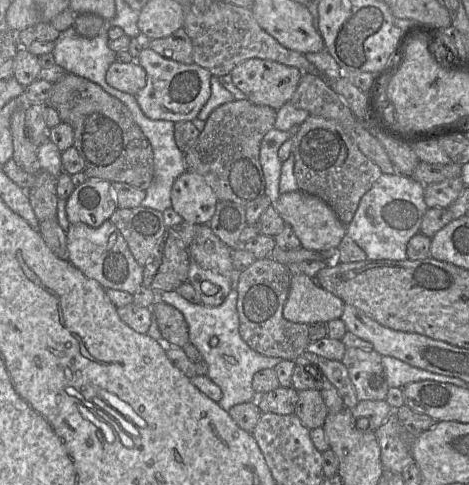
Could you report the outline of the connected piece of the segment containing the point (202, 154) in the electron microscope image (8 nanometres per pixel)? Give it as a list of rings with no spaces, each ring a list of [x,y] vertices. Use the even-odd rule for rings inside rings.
[[[248,99],[233,100],[215,108],[205,121],[196,142],[184,153],[186,171],[199,175],[211,187],[218,200],[232,201],[248,207],[265,195],[265,179],[260,164],[260,144],[265,134],[274,128],[276,111],[270,106],[256,105]]]

